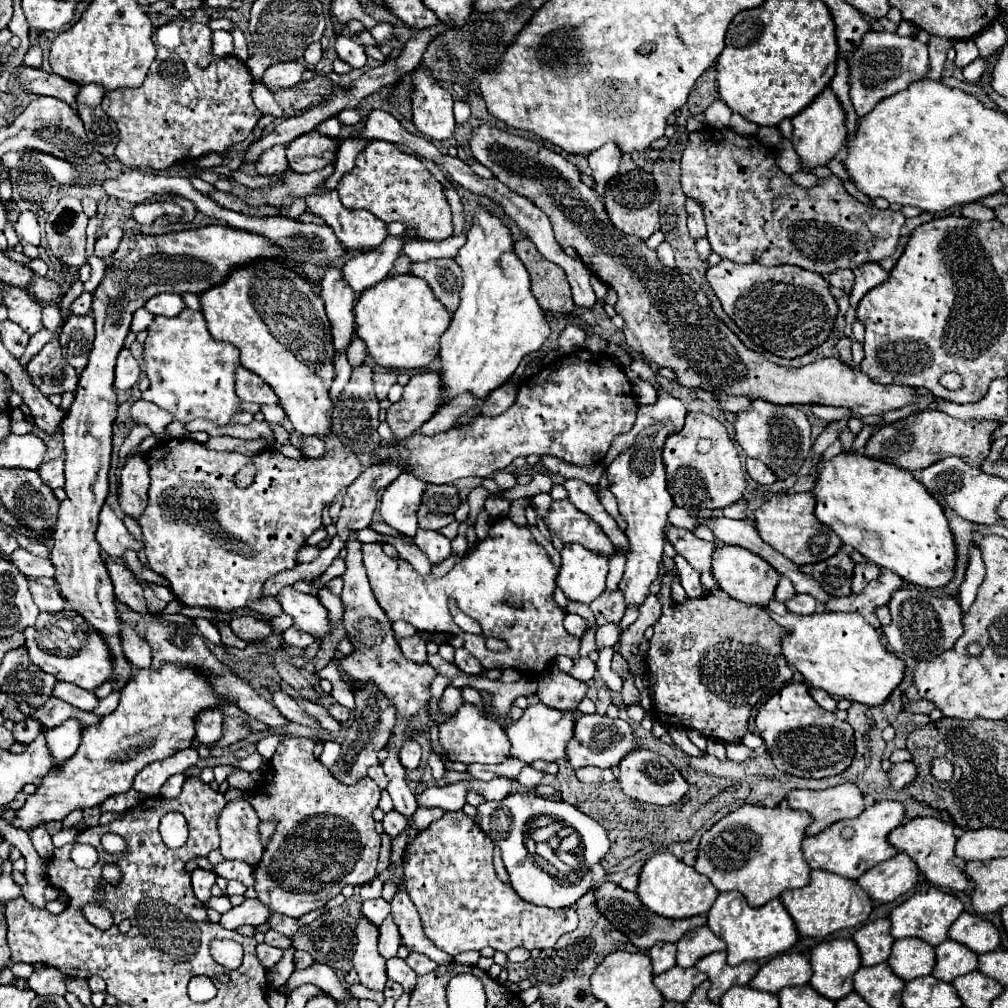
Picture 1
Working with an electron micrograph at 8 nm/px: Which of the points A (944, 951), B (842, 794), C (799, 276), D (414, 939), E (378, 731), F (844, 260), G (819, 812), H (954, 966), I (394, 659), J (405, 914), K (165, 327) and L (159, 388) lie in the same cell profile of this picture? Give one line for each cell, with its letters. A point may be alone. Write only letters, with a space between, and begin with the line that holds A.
A H
B G
C
D J
E
F
I
K L

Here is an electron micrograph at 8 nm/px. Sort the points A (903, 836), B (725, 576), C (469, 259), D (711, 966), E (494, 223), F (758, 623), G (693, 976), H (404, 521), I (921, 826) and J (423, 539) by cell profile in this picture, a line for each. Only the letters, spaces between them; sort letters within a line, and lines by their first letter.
A I
B
C E
D
F
G
H
J

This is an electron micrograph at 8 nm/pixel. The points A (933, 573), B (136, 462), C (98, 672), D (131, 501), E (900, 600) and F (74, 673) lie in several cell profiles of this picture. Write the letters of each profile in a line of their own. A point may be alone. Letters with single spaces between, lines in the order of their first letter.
A
B D
C F
E

